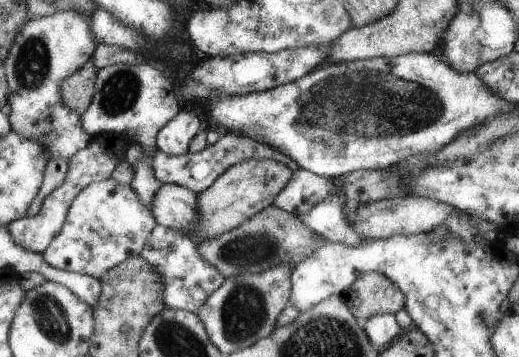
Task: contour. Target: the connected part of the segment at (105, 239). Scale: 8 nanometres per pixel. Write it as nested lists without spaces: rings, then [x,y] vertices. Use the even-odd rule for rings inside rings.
[[[112,177],[93,182],[73,200],[61,232],[43,252],[45,264],[99,279],[126,259],[139,257],[157,225],[153,212],[139,200],[130,184],[120,184]]]

